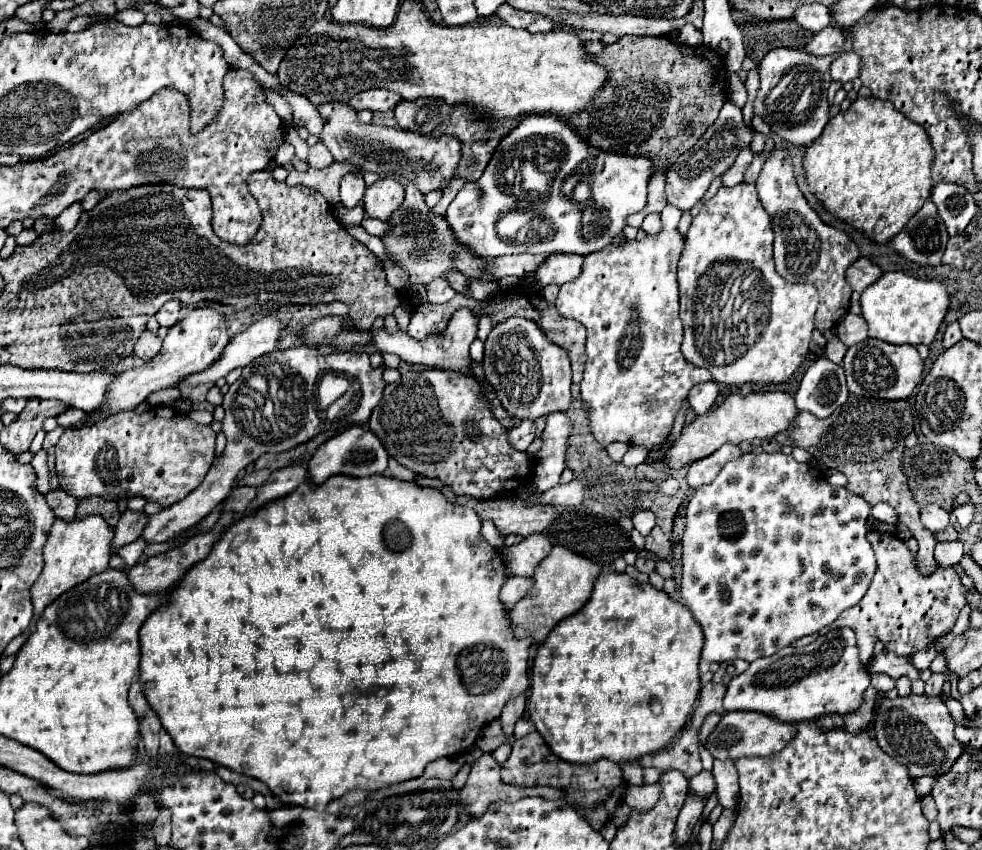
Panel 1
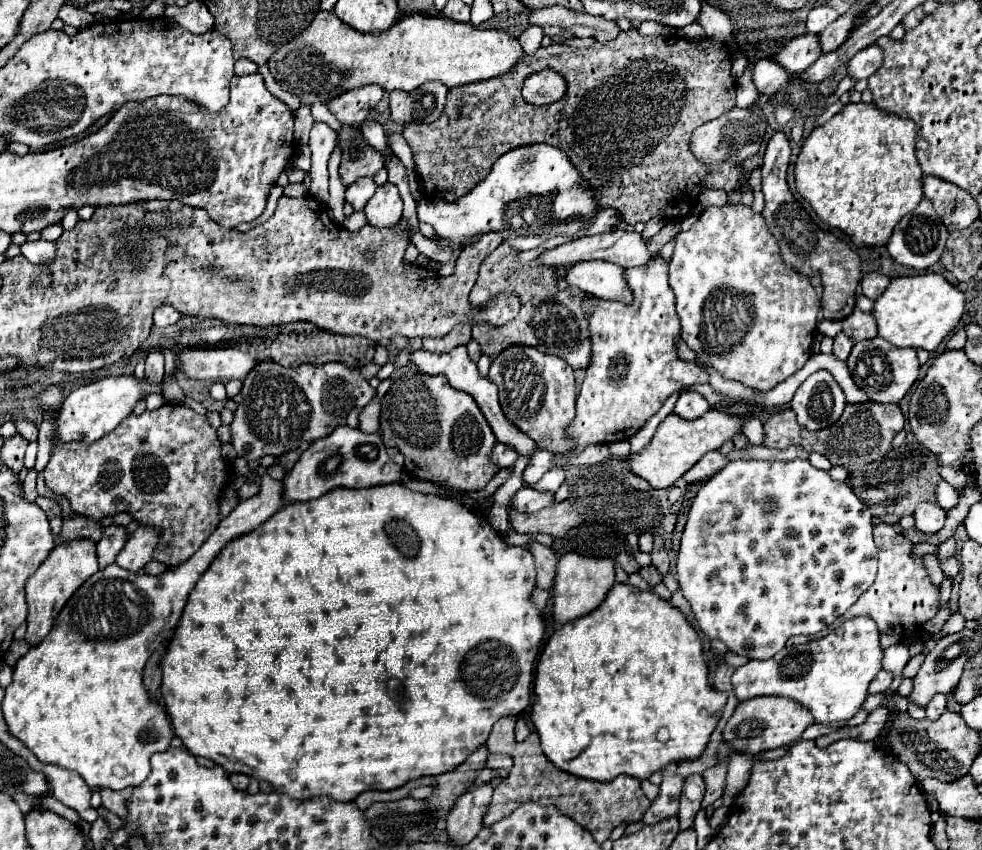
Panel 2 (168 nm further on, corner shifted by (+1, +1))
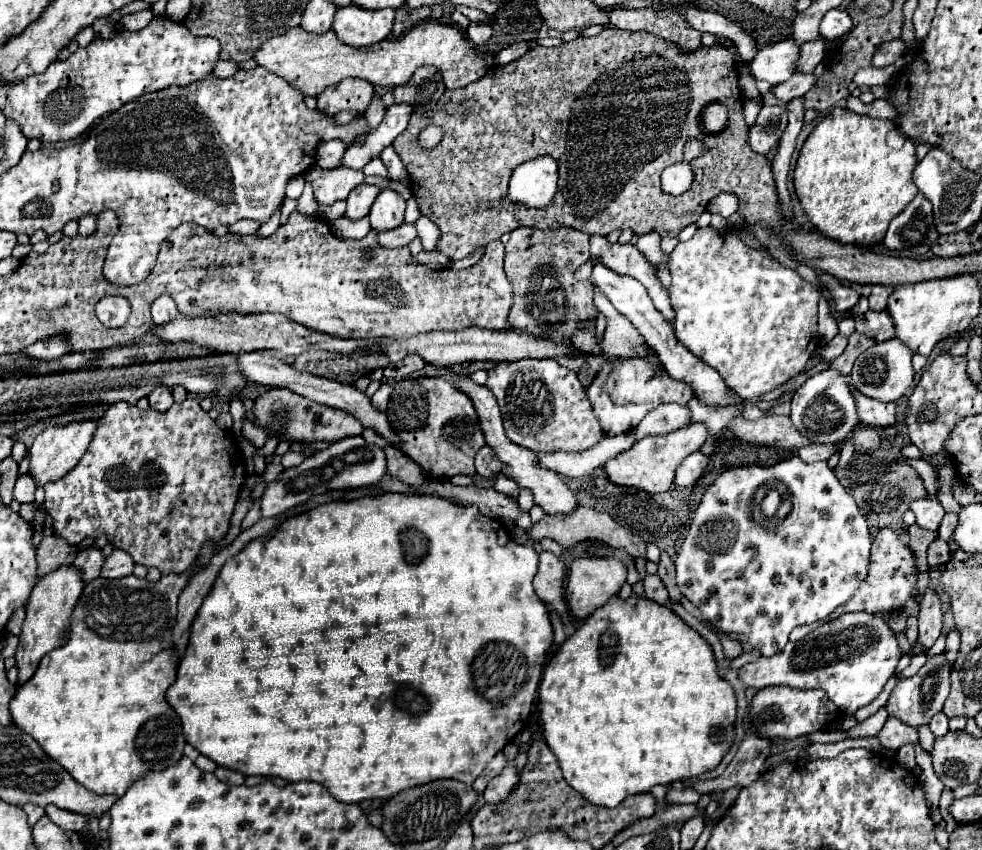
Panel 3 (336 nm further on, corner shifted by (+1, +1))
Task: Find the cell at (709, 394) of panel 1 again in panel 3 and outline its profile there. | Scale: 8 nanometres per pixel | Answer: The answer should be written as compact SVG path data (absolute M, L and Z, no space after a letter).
M663 404L655 410L651 410L635 428L635 438L641 440L645 436L659 436L669 434L673 430L679 430L689 424L689 408L681 404Z

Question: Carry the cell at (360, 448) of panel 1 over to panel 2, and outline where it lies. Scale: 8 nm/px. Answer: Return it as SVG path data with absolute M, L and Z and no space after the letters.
M339 426L329 436L315 440L297 460L289 476L285 478L285 502L305 502L323 496L325 492L347 486L347 488L365 488L377 484L399 482L403 468L397 466L389 456L387 448L379 434L365 434L359 428Z

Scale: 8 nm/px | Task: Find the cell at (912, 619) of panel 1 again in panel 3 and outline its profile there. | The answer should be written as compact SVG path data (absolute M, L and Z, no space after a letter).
M883 528L873 540L867 578L861 582L859 590L847 604L833 610L831 618L841 616L843 612L857 612L857 610L863 610L869 614L881 614L881 612L891 614L895 610L901 610L903 604L911 598L911 590L915 584L917 584L917 570L915 570L915 556L911 548L901 544L901 540L893 530Z

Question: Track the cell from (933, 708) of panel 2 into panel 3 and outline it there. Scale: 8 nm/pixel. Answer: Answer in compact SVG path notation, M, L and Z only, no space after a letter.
M939 712L939 714L935 714L933 716L933 720L931 720L931 732L935 734L935 738L943 738L947 732L949 732L949 728L947 728L947 716L943 716L943 712Z

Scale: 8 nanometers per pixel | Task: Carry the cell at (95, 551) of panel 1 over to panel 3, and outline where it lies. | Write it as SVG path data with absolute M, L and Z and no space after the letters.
M71 566L57 568L55 572L49 572L45 578L41 578L35 584L35 588L31 590L29 602L27 602L27 616L21 626L19 646L15 652L17 668L19 668L17 684L27 682L35 674L41 656L45 656L47 652L65 644L67 632L69 632L69 618L71 618L73 608L77 606L81 590L83 590L83 584L79 584L79 576L75 576L75 572L71 572Z

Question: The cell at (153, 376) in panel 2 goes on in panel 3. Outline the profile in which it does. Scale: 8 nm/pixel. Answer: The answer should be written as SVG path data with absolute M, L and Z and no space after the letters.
M155 388L149 396L149 406L157 412L165 412L173 406L173 396L169 388Z

